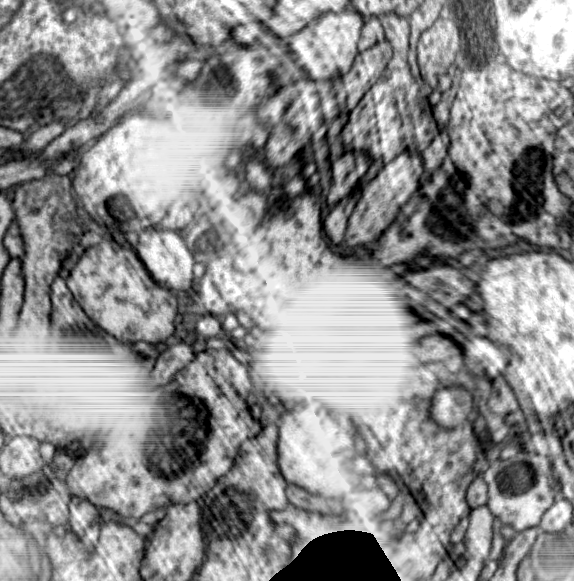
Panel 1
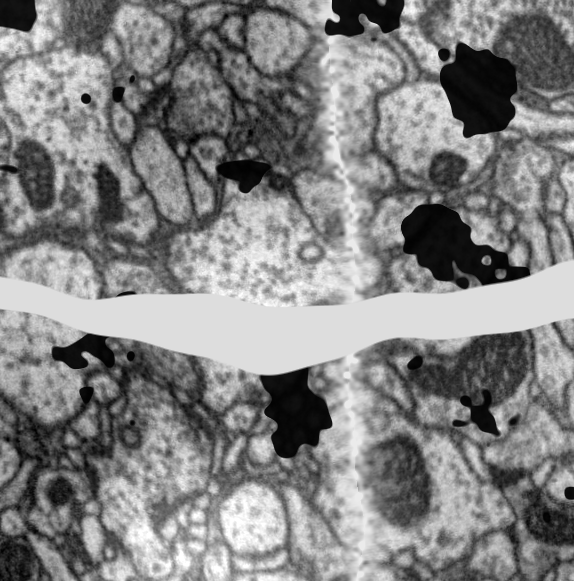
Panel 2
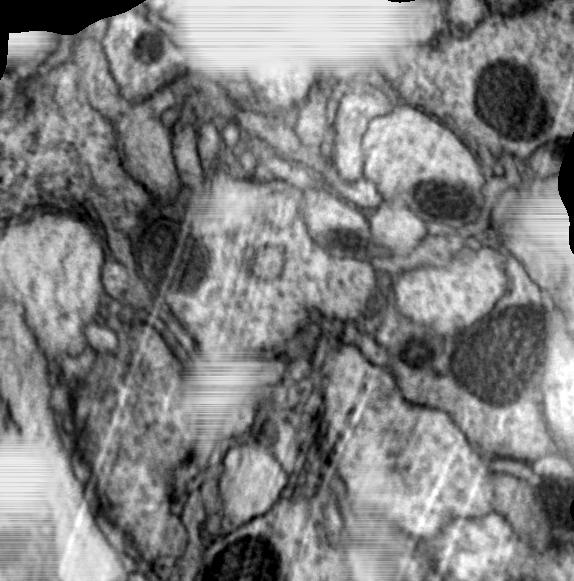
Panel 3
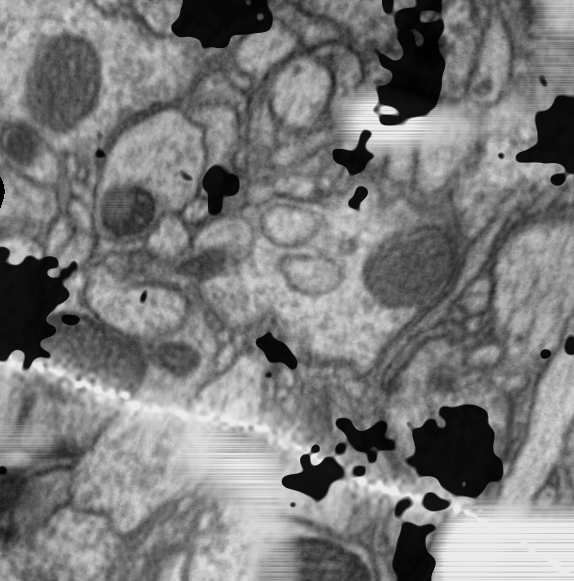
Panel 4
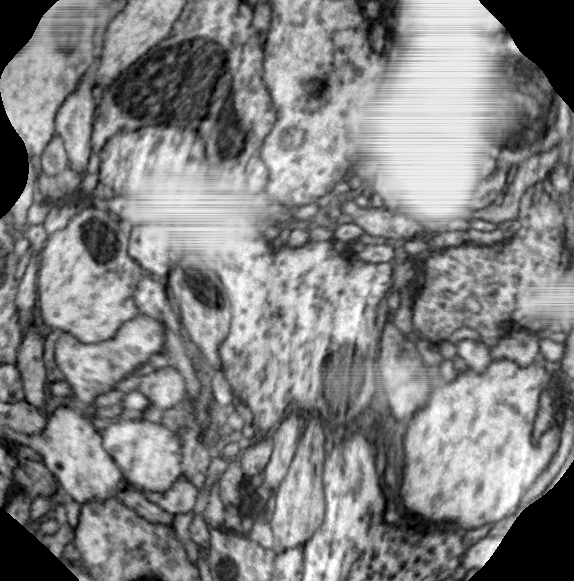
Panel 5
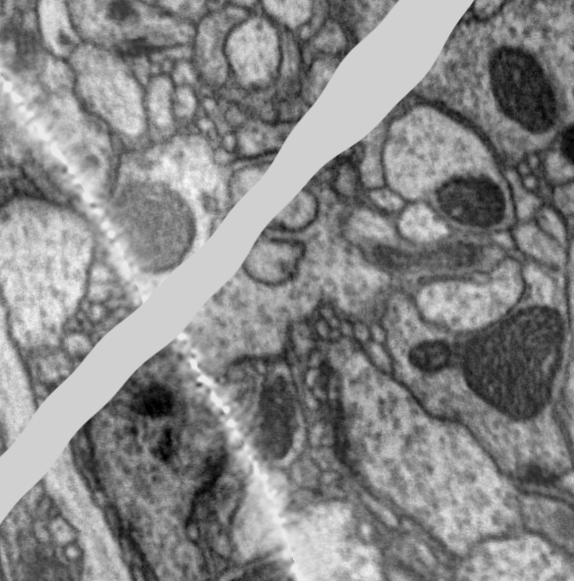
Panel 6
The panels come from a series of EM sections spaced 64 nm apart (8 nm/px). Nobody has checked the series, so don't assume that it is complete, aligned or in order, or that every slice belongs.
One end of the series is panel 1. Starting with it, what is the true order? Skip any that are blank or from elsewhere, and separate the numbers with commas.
1, 2, 5, 3, 4, 6

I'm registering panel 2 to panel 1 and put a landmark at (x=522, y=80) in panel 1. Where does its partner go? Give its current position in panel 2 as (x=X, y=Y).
(x=37, y=64)

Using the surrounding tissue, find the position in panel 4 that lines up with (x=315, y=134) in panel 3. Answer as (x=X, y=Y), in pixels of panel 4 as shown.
(x=253, y=150)

